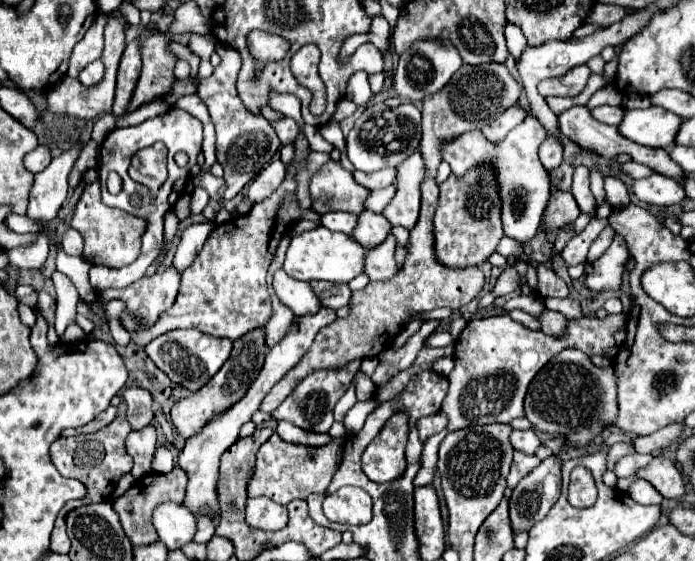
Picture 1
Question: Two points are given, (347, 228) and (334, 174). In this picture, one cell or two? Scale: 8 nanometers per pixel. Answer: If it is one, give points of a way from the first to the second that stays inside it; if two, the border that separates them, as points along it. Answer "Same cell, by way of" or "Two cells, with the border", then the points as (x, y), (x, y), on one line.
Two cells, with the border (320, 215), (332, 211), (345, 211), (357, 215)

